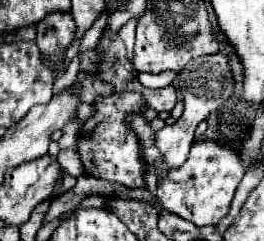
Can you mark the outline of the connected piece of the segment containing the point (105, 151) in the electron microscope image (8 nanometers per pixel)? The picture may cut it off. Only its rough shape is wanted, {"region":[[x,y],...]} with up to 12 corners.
{"region":[[141,93],[97,95],[77,133],[87,175],[147,189],[141,143],[125,121]]}

